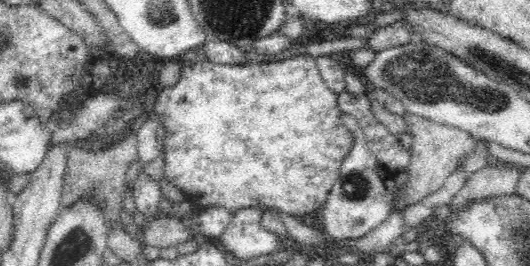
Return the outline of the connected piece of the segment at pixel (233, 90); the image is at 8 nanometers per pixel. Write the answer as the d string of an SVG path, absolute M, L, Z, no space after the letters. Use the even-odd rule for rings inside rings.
M298 53L279 61L248 62L237 65L218 64L201 57L194 65L183 64L178 82L170 88L158 88L154 94L154 102L152 102L151 114L164 126L165 130L162 139L163 147L160 149L159 156L159 159L164 161L163 176L177 186L187 196L189 202L199 209L202 206L206 208L221 206L232 214L238 208L255 206L262 212L267 211L268 208L275 208L275 210L294 217L316 212L318 208L322 208L326 204L328 192L332 190L334 183L338 180L342 161L354 142L350 131L346 130L340 121L341 110L337 107L337 96L338 94L330 90L322 78L316 59L310 54Z

